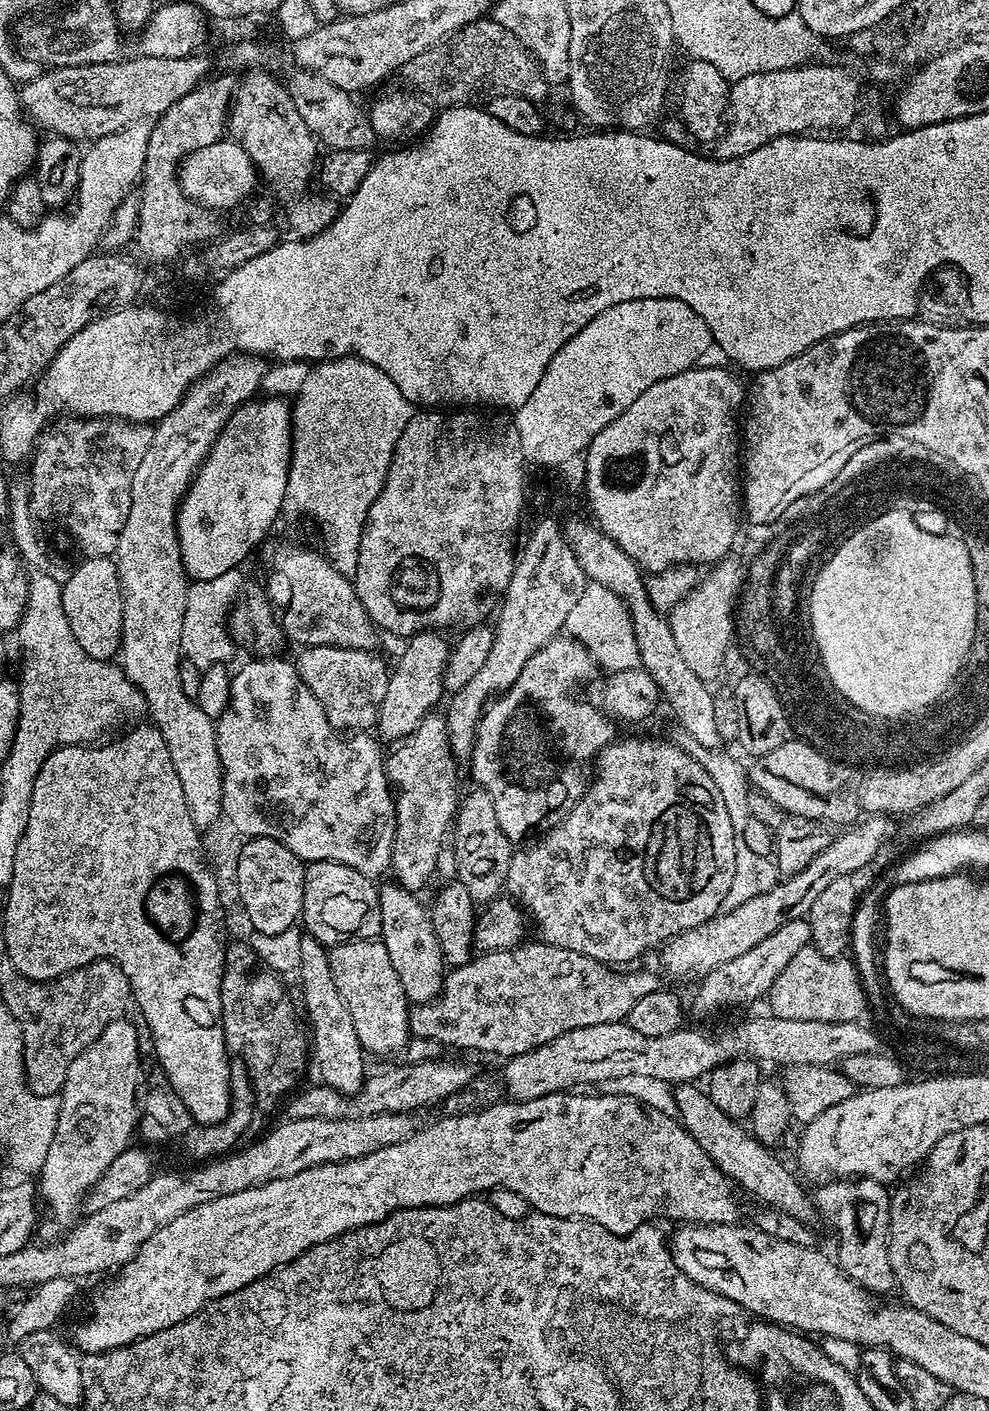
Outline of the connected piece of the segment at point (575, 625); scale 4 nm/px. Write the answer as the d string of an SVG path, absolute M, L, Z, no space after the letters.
M585 583L582 598L578 598L574 610L570 610L566 618L564 632L588 651L601 669L608 668L609 673L641 667L631 616L624 601L606 586Z

